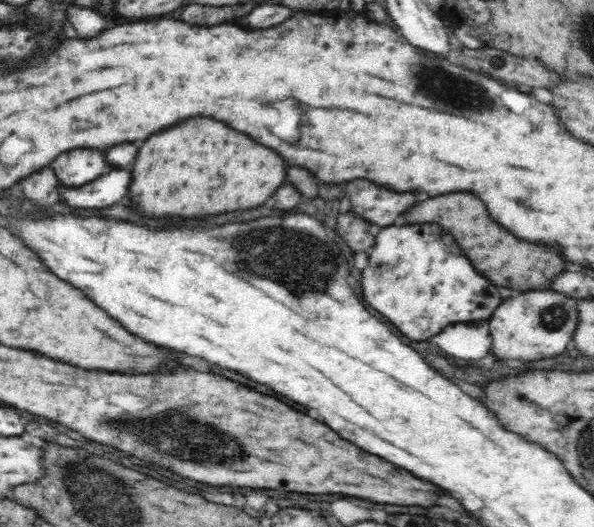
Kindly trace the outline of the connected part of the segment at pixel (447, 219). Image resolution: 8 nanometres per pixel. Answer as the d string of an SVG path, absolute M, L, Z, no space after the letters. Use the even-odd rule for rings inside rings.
M454 192L454 194L428 198L416 206L412 206L404 214L404 220L408 224L416 224L416 222L438 224L446 232L452 232L450 236L454 236L456 244L466 254L466 258L474 264L474 268L498 286L506 286L506 288L514 288L514 290L544 289L544 286L548 286L556 274L564 272L564 268L566 268L566 262L556 252L556 248L538 246L538 244L530 244L530 242L522 242L522 240L514 238L510 232L506 232L494 220L490 220L484 204L472 194ZM532 270L538 270L538 272L532 272Z

